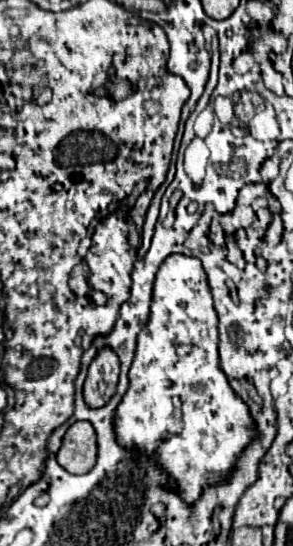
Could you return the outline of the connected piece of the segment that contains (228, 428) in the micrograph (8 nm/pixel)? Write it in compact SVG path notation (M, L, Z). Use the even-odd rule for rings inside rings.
M168 255L158 269L152 291L150 317L138 333L134 363L130 367L130 387L116 409L116 439L124 447L138 447L154 455L166 473L176 481L186 503L200 497L206 485L216 485L226 479L234 467L234 459L256 435L248 405L236 397L220 369L218 359L218 315L212 305L212 295L202 261L192 255Z

